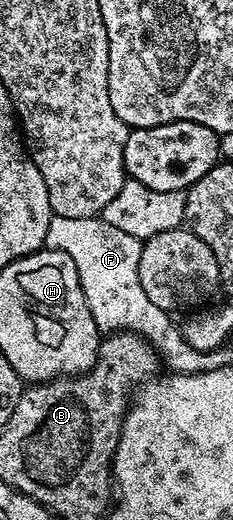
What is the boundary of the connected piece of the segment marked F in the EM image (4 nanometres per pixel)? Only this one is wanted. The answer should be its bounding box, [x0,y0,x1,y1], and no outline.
[44,216,169,338]

